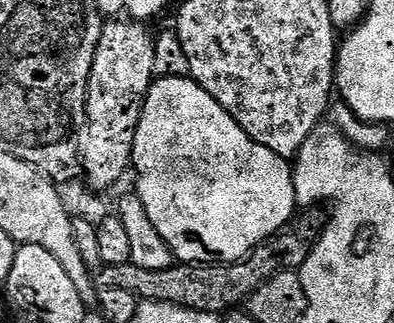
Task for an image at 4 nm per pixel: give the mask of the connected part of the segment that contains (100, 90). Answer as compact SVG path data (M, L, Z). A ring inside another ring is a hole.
M114 19L103 24L100 43L92 59L92 75L86 96L86 128L78 137L84 179L94 191L114 186L133 160L136 127L147 91L156 80L154 37L145 24L133 19Z

